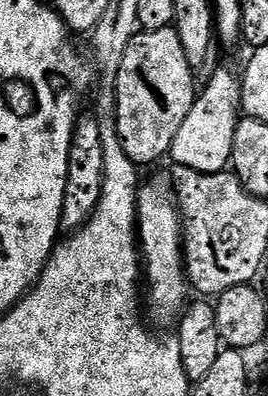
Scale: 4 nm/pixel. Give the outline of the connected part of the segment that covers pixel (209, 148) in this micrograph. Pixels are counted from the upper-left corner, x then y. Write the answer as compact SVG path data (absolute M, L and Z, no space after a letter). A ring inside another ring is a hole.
M216 69L208 82L203 82L199 90L194 107L190 107L190 115L178 127L178 135L172 140L171 160L176 165L190 167L199 173L222 173L229 168L232 160L232 148L234 147L234 131L238 124L238 110L240 109L240 79L234 72L228 69Z

